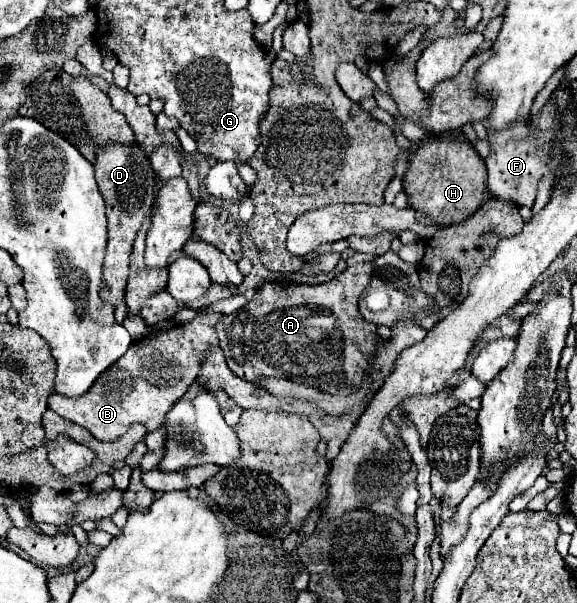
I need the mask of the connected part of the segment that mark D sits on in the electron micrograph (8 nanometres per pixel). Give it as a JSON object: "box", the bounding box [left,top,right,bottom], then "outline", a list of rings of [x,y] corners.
{"box":[96,144,156,306],"outline":[[[110,144],[102,150],[98,150],[96,154],[96,182],[100,186],[100,194],[106,200],[106,216],[108,216],[108,248],[106,248],[106,260],[104,260],[104,282],[102,282],[102,300],[116,306],[118,302],[124,302],[124,290],[128,284],[128,258],[132,252],[132,244],[136,240],[136,234],[148,214],[148,210],[154,204],[154,184],[156,184],[156,176],[150,168],[150,160],[144,158],[144,152],[138,146],[124,146],[124,144]]]}

